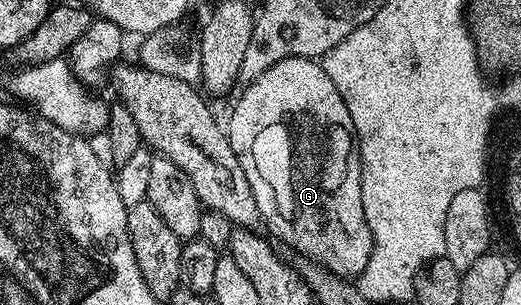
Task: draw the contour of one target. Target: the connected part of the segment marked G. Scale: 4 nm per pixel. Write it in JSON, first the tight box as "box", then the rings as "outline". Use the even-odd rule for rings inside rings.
{"box":[226,58,372,280],"outline":[[[284,58],[245,87],[248,88],[237,101],[232,120],[226,123],[226,134],[246,173],[246,181],[250,181],[257,212],[288,223],[305,260],[315,261],[344,280],[355,280],[372,256],[372,234],[362,209],[360,149],[346,101],[334,89],[334,81],[330,81],[323,66],[310,59]]]}

